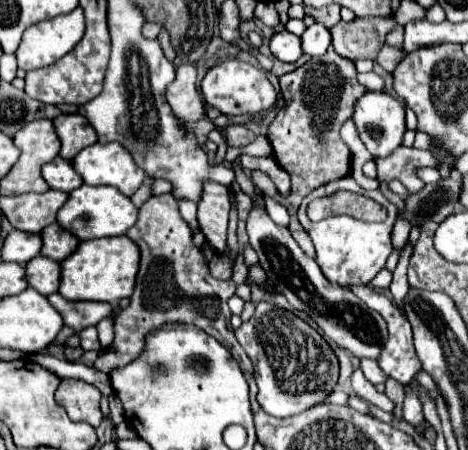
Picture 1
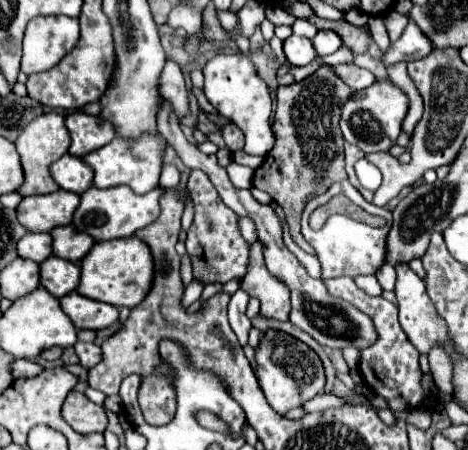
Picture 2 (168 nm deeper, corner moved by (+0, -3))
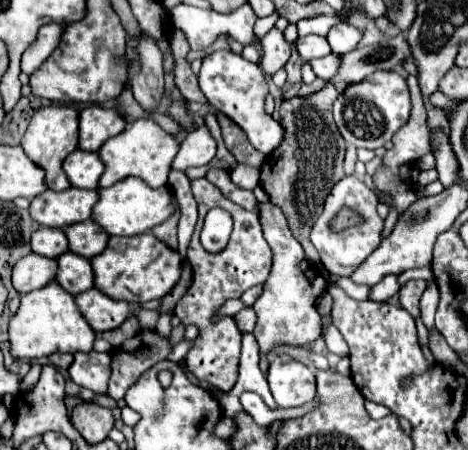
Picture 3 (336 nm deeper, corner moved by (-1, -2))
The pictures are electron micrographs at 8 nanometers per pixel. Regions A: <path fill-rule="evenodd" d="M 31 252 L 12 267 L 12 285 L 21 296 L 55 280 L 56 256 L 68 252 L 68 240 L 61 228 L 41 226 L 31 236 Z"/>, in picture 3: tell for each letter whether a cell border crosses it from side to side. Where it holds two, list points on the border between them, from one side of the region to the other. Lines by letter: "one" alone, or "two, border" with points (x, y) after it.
A: two, border (31, 252), (43, 256), (54, 258)

